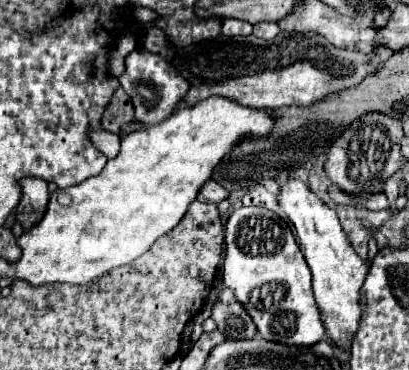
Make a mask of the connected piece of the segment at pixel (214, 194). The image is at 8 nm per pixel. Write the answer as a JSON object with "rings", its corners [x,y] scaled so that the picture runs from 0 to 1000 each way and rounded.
{"rings":[[[511,486],[511,492],[491,508],[482,541],[487,541],[487,546],[526,546],[526,551],[535,551],[535,546],[550,541],[555,530],[560,530],[560,519],[550,519],[545,503],[535,503],[526,486]]]}

